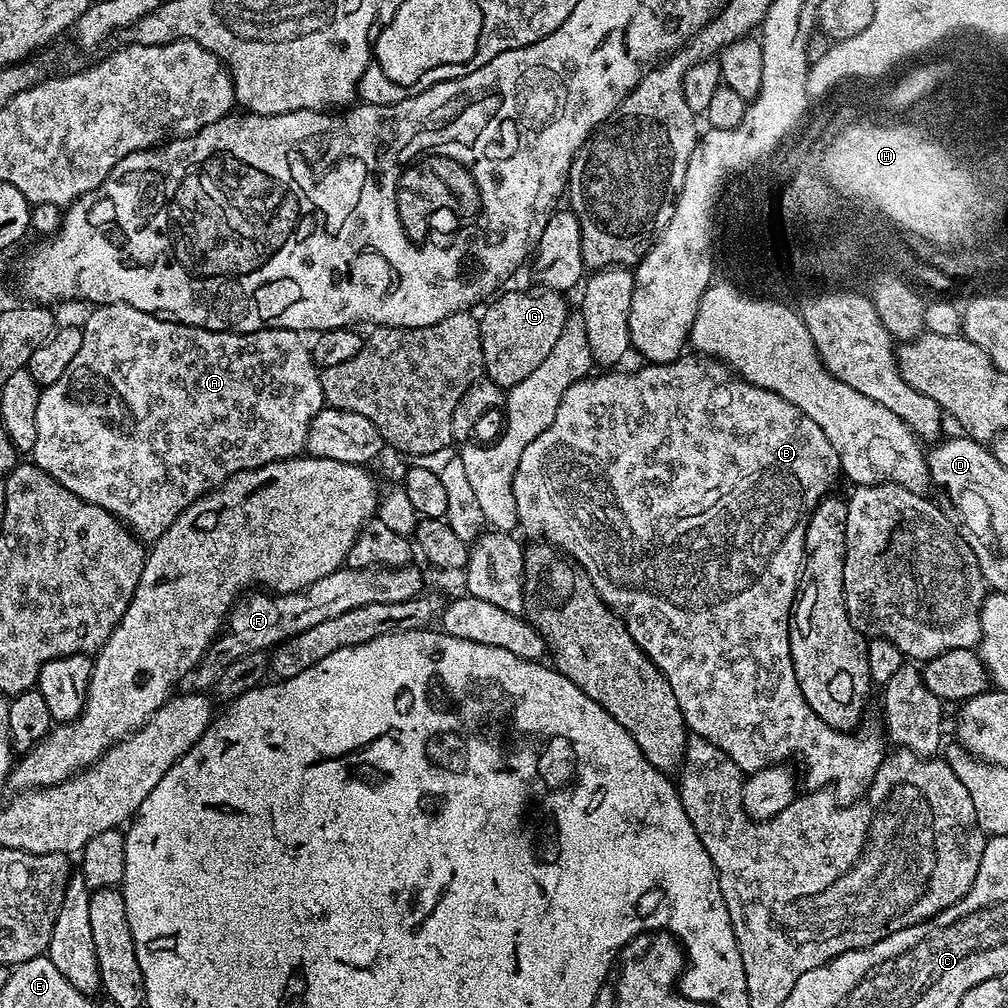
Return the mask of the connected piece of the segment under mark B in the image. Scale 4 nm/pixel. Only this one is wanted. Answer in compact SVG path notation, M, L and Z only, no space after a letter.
M699 354L681 355L679 360L671 360L669 364L650 364L645 363L644 368L640 368L637 372L616 372L620 370L608 370L605 376L596 376L593 380L589 378L581 378L575 380L562 394L560 404L556 408L554 418L550 422L550 426L546 426L546 430L542 430L542 434L538 434L534 438L534 442L530 442L530 446L526 446L522 450L522 458L518 458L516 469L514 470L514 478L512 479L512 490L514 492L514 506L516 507L516 519L519 527L524 527L524 532L528 536L545 536L547 543L553 548L560 549L566 556L572 557L579 564L580 569L585 572L590 578L590 582L594 586L594 590L598 590L598 594L607 602L609 608L623 620L626 630L630 634L630 638L634 638L642 651L654 662L654 666L658 666L658 670L662 670L662 674L666 678L666 682L670 682L670 690L674 690L674 698L678 698L678 706L684 715L684 723L688 726L688 731L692 736L701 736L703 740L710 741L714 746L718 746L721 750L731 758L741 772L751 774L768 768L772 764L784 764L788 762L791 756L801 756L804 759L804 780L802 776L802 784L808 790L824 790L828 784L836 784L834 787L834 795L837 801L840 802L855 802L865 795L866 789L871 785L876 777L878 766L884 761L886 755L886 740L883 735L880 736L876 732L864 732L861 736L852 736L856 734L845 734L843 731L832 728L826 722L822 722L818 717L811 714L803 714L804 716L792 716L792 704L796 708L803 709L805 707L804 699L799 690L794 690L794 677L792 675L792 655L790 654L790 630L792 629L792 613L796 603L796 594L800 587L800 570L804 566L804 535L806 534L806 526L810 522L812 512L820 504L820 501L825 496L833 491L832 488L836 484L836 479L841 479L842 473L840 463L838 462L838 454L834 450L834 446L830 446L830 438L826 438L826 434L822 434L822 426L818 426L818 422L814 422L814 418L810 418L806 414L802 414L802 410L798 410L798 406L794 406L790 402L786 402L786 398L782 398L778 394L774 394L765 388L754 386L750 382L741 380L739 376L733 374L719 360L705 358Z

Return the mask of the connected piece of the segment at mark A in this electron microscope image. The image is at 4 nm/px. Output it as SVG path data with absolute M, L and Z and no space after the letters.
M101 304L93 307L80 328L82 346L74 354L74 362L66 366L58 382L47 385L41 391L38 402L38 438L30 453L31 463L36 464L50 478L54 478L70 494L78 494L94 506L102 506L127 524L141 541L155 542L184 510L202 496L225 484L231 476L251 468L261 468L270 462L290 460L305 451L304 443L310 430L310 422L324 407L321 369L316 367L305 337L285 328L263 328L257 332L215 332L182 324L175 318L165 318L154 312L134 310L129 304Z

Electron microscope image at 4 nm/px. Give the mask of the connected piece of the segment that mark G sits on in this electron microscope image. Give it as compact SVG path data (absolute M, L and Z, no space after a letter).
M551 290L539 291L501 291L491 301L493 304L485 310L484 316L479 317L484 359L483 375L496 383L499 388L505 390L513 388L533 370L538 370L542 358L550 354L554 342L558 342L558 337L562 334L562 326L570 318L568 304L564 301L567 299L561 293Z

